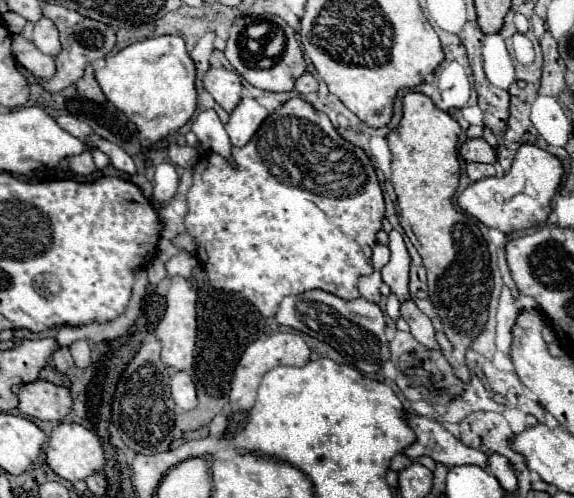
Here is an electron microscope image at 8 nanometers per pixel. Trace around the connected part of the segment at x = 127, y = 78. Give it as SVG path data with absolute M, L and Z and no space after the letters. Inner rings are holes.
M158 36L140 40L118 54L106 58L104 68L96 70L96 80L118 110L138 126L142 142L158 142L178 132L196 110L196 64L188 56L180 36Z

